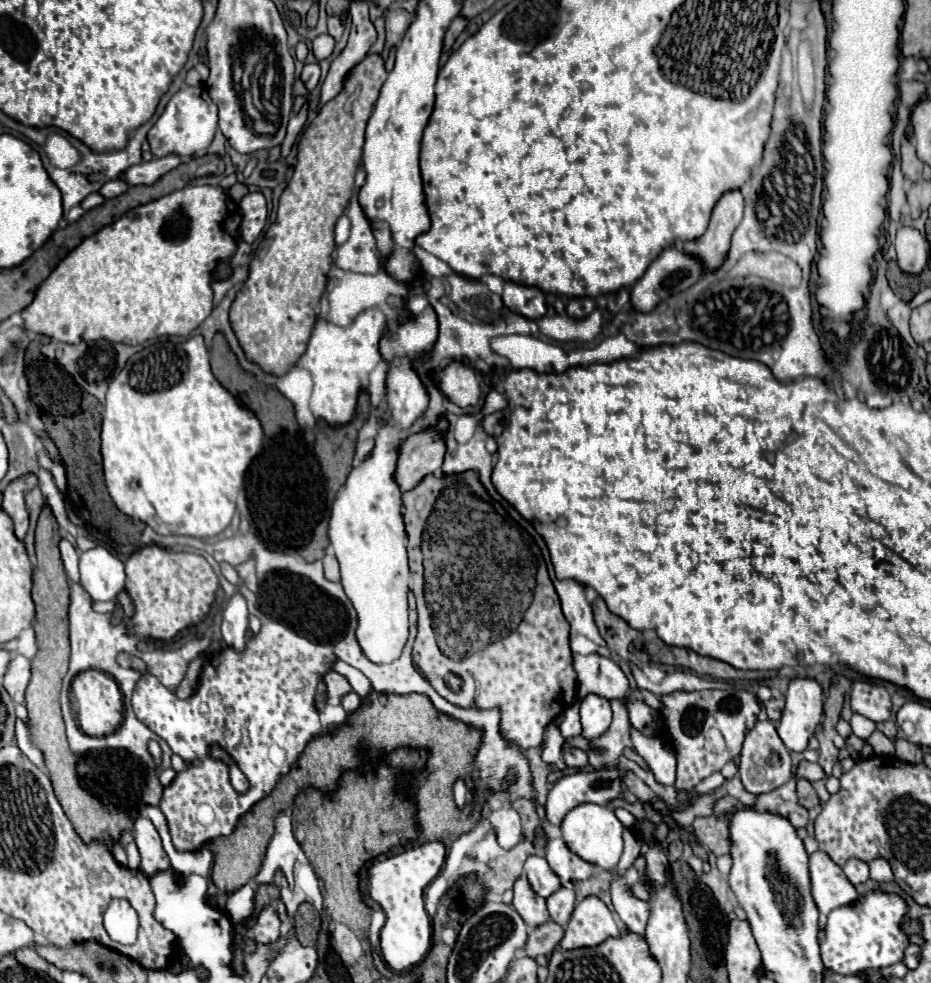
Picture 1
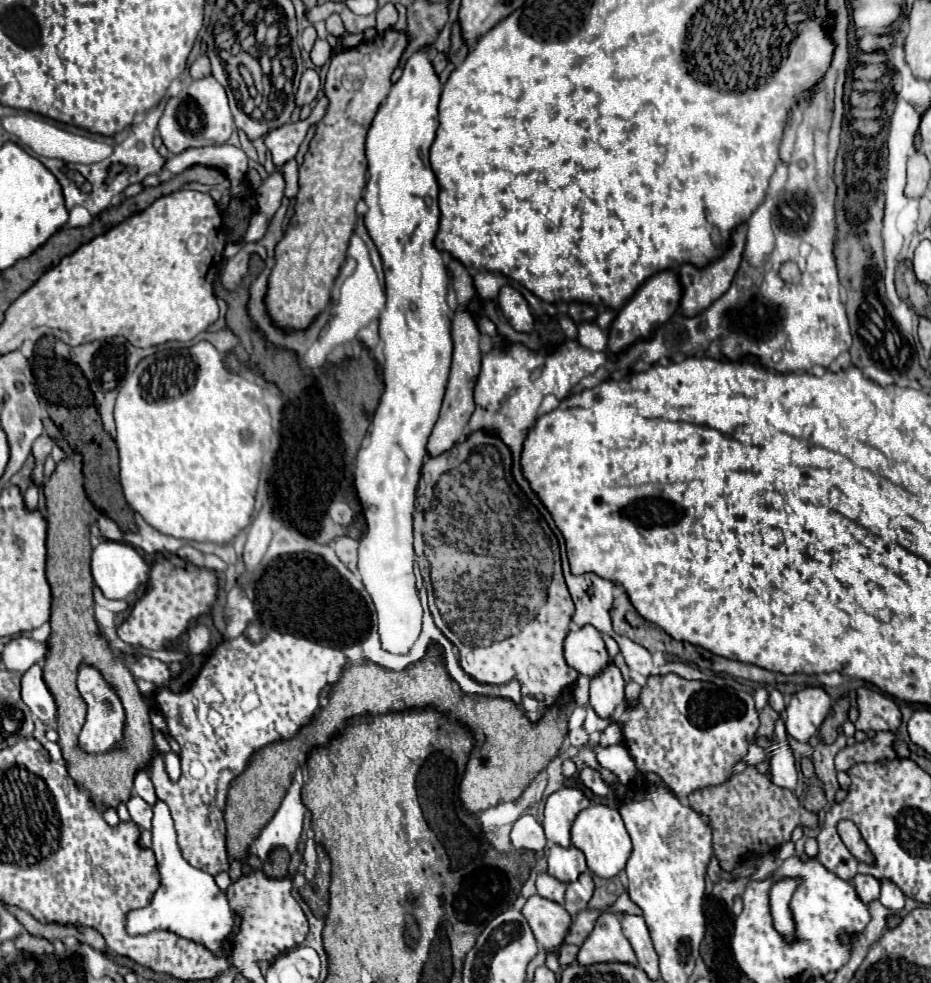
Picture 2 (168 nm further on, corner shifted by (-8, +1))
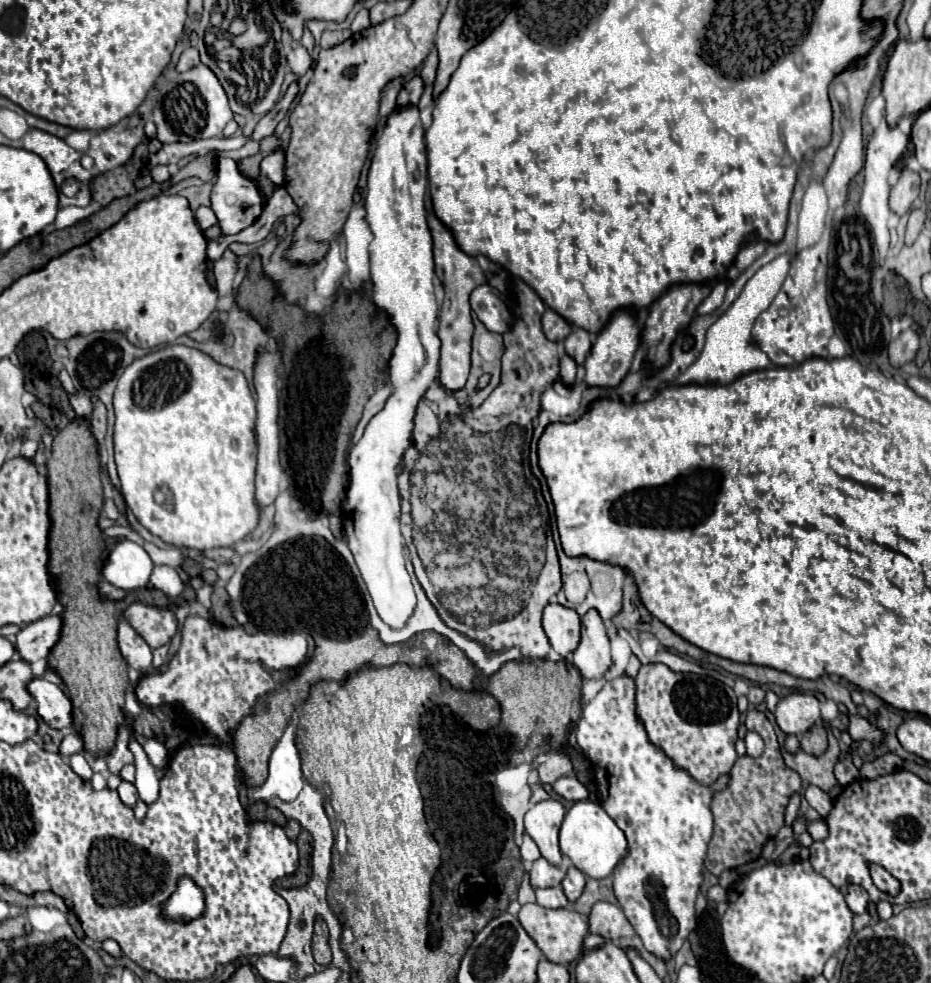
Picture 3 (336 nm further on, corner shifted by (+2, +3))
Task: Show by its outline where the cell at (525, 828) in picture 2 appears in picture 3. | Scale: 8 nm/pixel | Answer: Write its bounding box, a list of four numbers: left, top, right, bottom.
[520,832,540,862]

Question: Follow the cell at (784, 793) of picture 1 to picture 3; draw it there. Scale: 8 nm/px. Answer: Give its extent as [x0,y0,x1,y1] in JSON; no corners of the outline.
[704,710,802,876]

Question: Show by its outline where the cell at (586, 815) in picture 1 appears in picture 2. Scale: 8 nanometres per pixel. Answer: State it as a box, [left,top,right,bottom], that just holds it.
[572,804,632,878]

